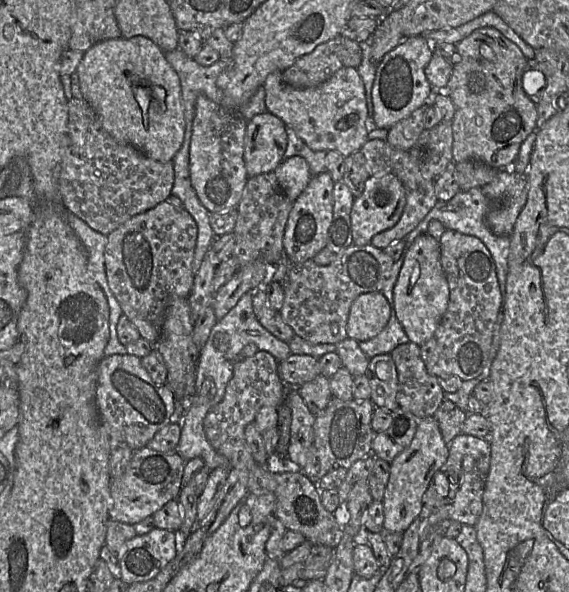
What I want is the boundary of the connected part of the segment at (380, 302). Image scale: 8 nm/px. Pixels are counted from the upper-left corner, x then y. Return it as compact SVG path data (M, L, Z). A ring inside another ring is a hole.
M382 292L360 294L350 307L347 335L359 342L378 335L390 319L390 305Z

